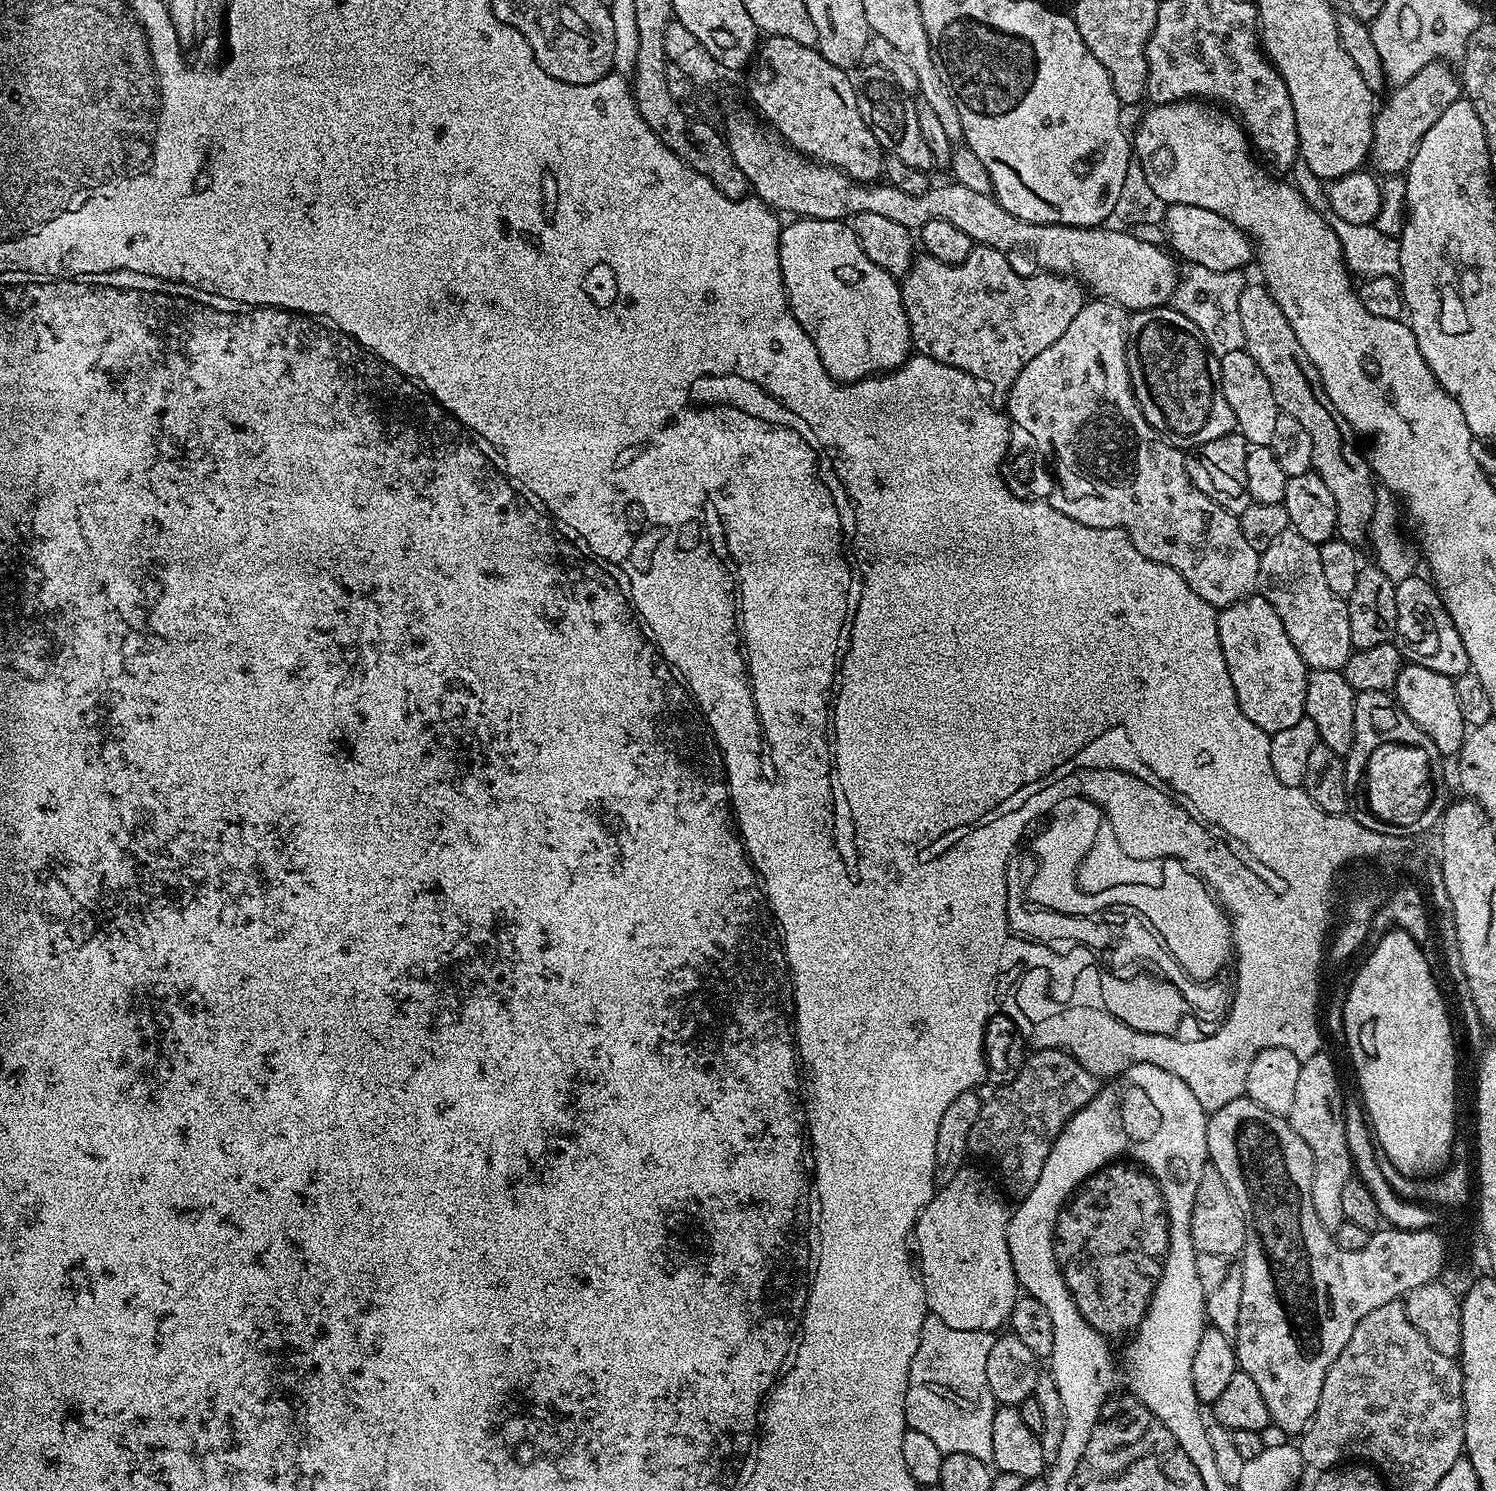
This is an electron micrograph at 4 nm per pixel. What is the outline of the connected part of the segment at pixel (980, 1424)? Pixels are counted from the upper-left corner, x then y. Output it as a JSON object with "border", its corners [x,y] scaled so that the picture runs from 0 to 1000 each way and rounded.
{"border":[[[622,881],[618,883],[615,902],[611,908],[611,913],[608,913],[604,954],[607,958],[614,959],[614,962],[620,962],[627,970],[627,973],[632,975],[651,975],[651,978],[662,980],[664,973],[664,948],[667,942],[659,927],[659,911],[662,908],[662,903],[664,903],[665,899],[666,896],[664,894],[638,892],[638,889],[632,889],[630,884]]]}

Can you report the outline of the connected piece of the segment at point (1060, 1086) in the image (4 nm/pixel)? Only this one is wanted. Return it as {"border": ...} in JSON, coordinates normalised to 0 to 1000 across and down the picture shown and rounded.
{"border":[[[707,703],[697,704],[695,707],[690,710],[690,713],[687,714],[684,719],[682,719],[681,724],[678,724],[678,726],[670,729],[668,734],[666,735],[665,738],[663,738],[663,740],[658,744],[656,751],[652,754],[652,759],[650,759],[650,765],[647,767],[648,773],[651,777],[652,775],[656,779],[660,779],[666,785],[668,790],[671,793],[671,794],[670,793],[670,797],[674,799],[673,799],[674,803],[678,802],[678,803],[677,804],[682,805],[693,795],[695,787],[697,787],[697,783],[699,781],[699,777],[701,776],[701,773],[704,770],[704,766],[705,766],[707,761],[711,757],[713,753],[714,753],[723,742],[727,741],[728,739],[733,736],[730,732],[730,727],[727,727],[728,720],[729,718],[724,716],[718,709],[715,708],[714,706],[711,706]]]}

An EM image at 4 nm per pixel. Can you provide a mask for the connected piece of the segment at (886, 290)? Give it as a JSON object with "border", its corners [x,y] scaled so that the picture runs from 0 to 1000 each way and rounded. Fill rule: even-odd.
{"border":[[[532,146],[529,149],[530,150],[525,150],[521,154],[521,181],[524,187],[524,196],[527,198],[527,204],[529,206],[531,213],[544,229],[544,232],[547,235],[547,240],[551,247],[561,257],[570,258],[572,255],[578,255],[580,252],[585,252],[601,247],[608,238],[610,225],[606,213],[606,208],[603,205],[603,197],[600,186],[596,185],[592,181],[590,181],[587,178],[584,178],[584,176],[582,176],[582,173],[579,173],[574,160],[570,156],[569,152],[565,148]]]}

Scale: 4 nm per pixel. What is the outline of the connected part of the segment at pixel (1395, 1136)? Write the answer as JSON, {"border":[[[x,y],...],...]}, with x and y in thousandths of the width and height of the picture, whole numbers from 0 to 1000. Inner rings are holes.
{"border":[[[931,622],[924,627],[920,634],[916,634],[917,639],[901,661],[897,675],[898,695],[901,697],[906,727],[912,737],[910,743],[924,775],[937,787],[957,789],[965,786],[965,780],[971,773],[971,764],[973,762],[975,717],[970,684],[951,633],[936,622]]]}

